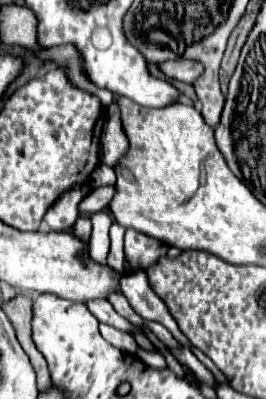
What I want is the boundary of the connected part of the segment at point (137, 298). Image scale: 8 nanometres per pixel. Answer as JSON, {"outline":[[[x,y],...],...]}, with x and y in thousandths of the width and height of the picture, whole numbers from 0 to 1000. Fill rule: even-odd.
{"outline":[[[496,682],[474,692],[451,692],[451,732],[459,742],[489,757],[496,777],[534,792],[541,802],[571,802],[571,807],[602,807],[609,817],[624,817],[647,842],[692,870],[714,875],[718,857],[677,837],[669,812],[654,807],[654,797],[639,792],[632,772],[617,767],[609,752],[586,747],[586,737],[571,732],[549,687],[541,682]]]}

